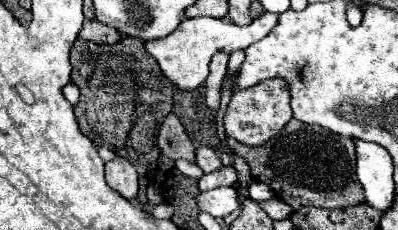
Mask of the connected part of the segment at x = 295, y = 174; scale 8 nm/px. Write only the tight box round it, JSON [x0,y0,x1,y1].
[226,120,364,210]

